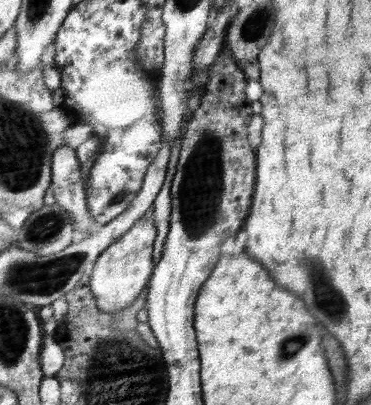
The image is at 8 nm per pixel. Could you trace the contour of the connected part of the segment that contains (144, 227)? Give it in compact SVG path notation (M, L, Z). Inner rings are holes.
M143 216L125 235L99 255L94 264L94 270L90 274L89 283L90 291L94 293L99 310L113 313L123 310L130 306L139 296L139 292L147 286L147 282L150 282L151 270L153 270L151 254L154 254L153 240L156 238L157 225L153 224L151 217Z

